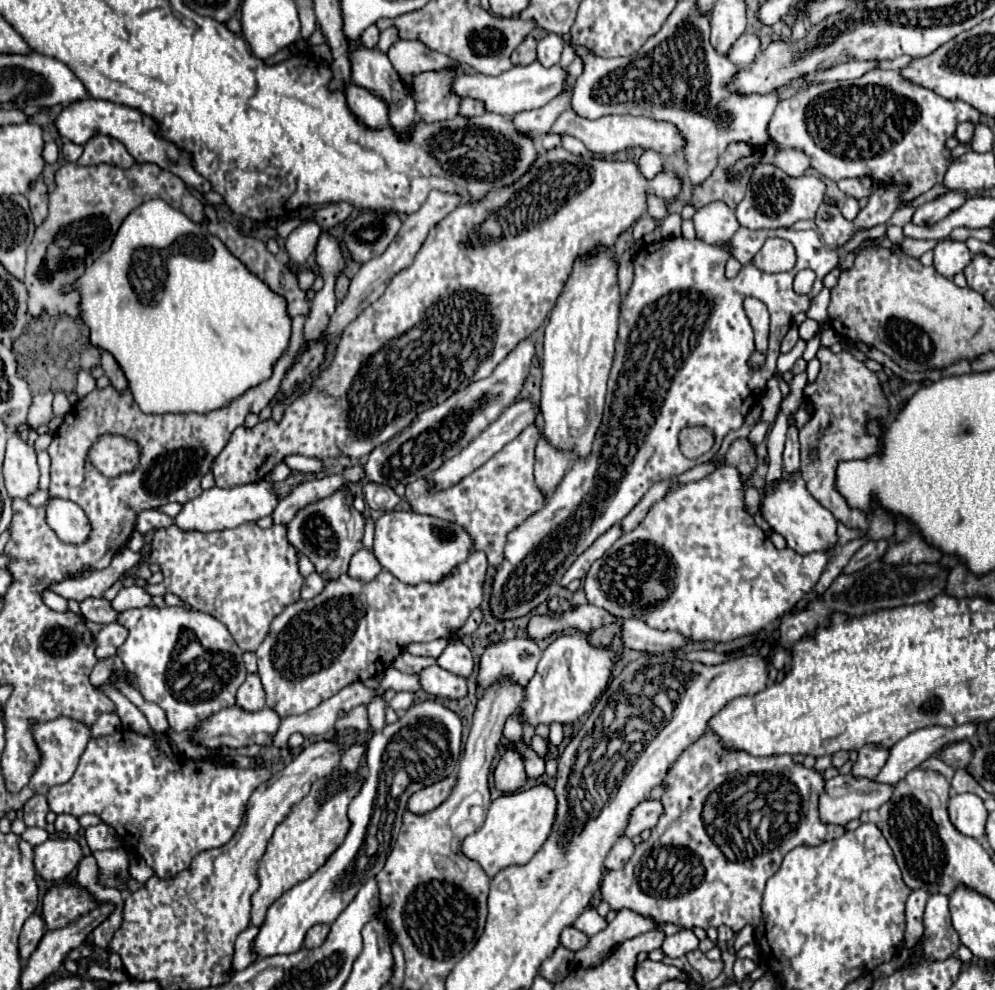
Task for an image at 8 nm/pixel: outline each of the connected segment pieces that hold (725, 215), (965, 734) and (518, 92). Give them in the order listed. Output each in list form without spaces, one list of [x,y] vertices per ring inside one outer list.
[[[712,202],[694,214],[694,226],[700,240],[712,246],[726,248],[730,246],[732,236],[740,228],[734,212],[724,202]]]
[[[964,724],[964,726],[954,726],[954,728],[922,728],[916,732],[910,732],[904,740],[896,742],[890,748],[890,756],[880,770],[880,774],[874,778],[878,784],[896,784],[900,782],[908,772],[918,768],[924,760],[928,760],[934,752],[940,748],[966,740],[976,732],[976,724]]]
[[[538,60],[530,66],[514,66],[508,72],[502,72],[500,76],[484,76],[484,74],[464,74],[452,78],[450,90],[460,98],[474,98],[480,100],[486,108],[486,112],[502,114],[502,116],[514,116],[516,112],[542,108],[548,104],[554,96],[562,92],[564,86],[564,70],[560,66],[544,68]]]

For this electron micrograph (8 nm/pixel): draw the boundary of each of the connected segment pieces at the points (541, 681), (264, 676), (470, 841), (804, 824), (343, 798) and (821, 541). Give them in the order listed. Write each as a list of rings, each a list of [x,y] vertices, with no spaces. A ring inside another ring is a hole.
[[[588,632],[558,636],[544,650],[536,676],[528,682],[526,700],[520,706],[524,718],[528,718],[532,726],[540,722],[544,724],[576,722],[582,714],[594,708],[596,700],[608,688],[608,682],[612,680],[612,670],[618,662],[618,652],[606,646],[592,646],[588,638],[590,638]]]
[[[472,552],[472,556],[460,564],[458,574],[444,580],[444,584],[418,584],[410,586],[388,570],[382,570],[370,584],[362,584],[342,574],[336,580],[326,582],[324,590],[312,600],[298,600],[290,604],[282,614],[272,620],[266,640],[256,650],[258,674],[266,692],[266,704],[278,712],[278,716],[304,714],[316,704],[332,698],[344,686],[358,682],[360,676],[378,676],[388,670],[394,658],[410,642],[432,642],[444,638],[450,630],[464,626],[474,608],[482,602],[482,584],[486,576],[484,552]]]
[[[536,784],[530,790],[520,790],[516,794],[502,794],[488,808],[486,822],[480,830],[466,836],[462,842],[462,852],[478,862],[482,870],[494,878],[500,870],[508,866],[524,866],[540,850],[556,816],[556,796],[546,784]]]
[[[712,732],[704,734],[698,742],[694,742],[692,746],[688,746],[680,756],[678,760],[670,766],[670,770],[666,772],[666,778],[662,782],[664,786],[664,794],[660,798],[662,806],[664,806],[664,814],[660,816],[658,824],[652,828],[652,836],[642,842],[640,846],[636,846],[636,854],[626,862],[626,866],[622,870],[616,870],[616,872],[608,872],[604,878],[602,878],[602,884],[600,884],[600,890],[602,890],[602,900],[610,904],[610,910],[614,912],[620,912],[620,910],[632,910],[644,918],[650,918],[658,924],[680,924],[684,928],[694,928],[694,926],[700,926],[700,928],[718,928],[722,924],[726,924],[728,928],[732,928],[734,932],[740,932],[746,924],[752,924],[752,926],[758,926],[760,922],[760,902],[762,902],[762,892],[764,892],[764,886],[768,882],[768,878],[772,878],[778,870],[780,870],[780,864],[784,860],[784,856],[798,848],[798,846],[820,846],[828,840],[834,840],[836,836],[842,836],[844,834],[844,826],[828,826],[828,824],[820,824],[820,818],[818,818],[818,796],[824,788],[824,780],[818,772],[814,770],[808,770],[804,768],[802,764],[794,764],[790,756],[768,756],[768,758],[754,758],[754,756],[748,756],[746,752],[728,752],[724,748],[720,748],[720,742],[716,740],[716,736]]]
[[[344,768],[334,770],[330,776],[316,780],[308,792],[290,814],[276,826],[274,836],[268,842],[264,856],[258,862],[258,880],[260,888],[252,894],[252,924],[262,926],[266,920],[268,908],[292,886],[312,876],[328,856],[342,844],[348,832],[348,804],[358,794],[362,778],[358,772],[348,772]]]
[[[794,412],[788,414],[788,432],[786,432],[786,450],[784,450],[784,470],[790,472],[790,478],[782,478],[782,482],[762,500],[764,518],[774,528],[774,532],[782,534],[788,542],[788,548],[806,556],[812,552],[830,552],[838,544],[838,522],[822,504],[818,504],[810,492],[804,488],[804,480],[798,474],[800,468],[800,442],[798,442],[798,426],[794,422]]]

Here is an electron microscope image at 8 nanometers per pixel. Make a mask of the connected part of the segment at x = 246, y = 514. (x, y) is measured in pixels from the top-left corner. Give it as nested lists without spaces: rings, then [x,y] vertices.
[[[262,480],[256,484],[242,484],[236,488],[210,488],[204,490],[196,500],[190,500],[182,506],[180,514],[174,518],[178,522],[178,528],[184,532],[214,532],[214,530],[226,530],[236,528],[244,522],[252,522],[264,516],[272,514],[272,508],[276,506],[276,496],[272,494],[272,484]]]

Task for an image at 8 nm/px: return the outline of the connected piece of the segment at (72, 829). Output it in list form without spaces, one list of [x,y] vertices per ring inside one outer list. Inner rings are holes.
[[[70,814],[58,816],[58,818],[56,818],[56,822],[54,822],[54,826],[56,826],[56,830],[58,830],[58,832],[68,834],[68,836],[76,836],[76,834],[82,830],[82,826],[80,826],[78,818],[76,818],[76,816],[70,816]]]

